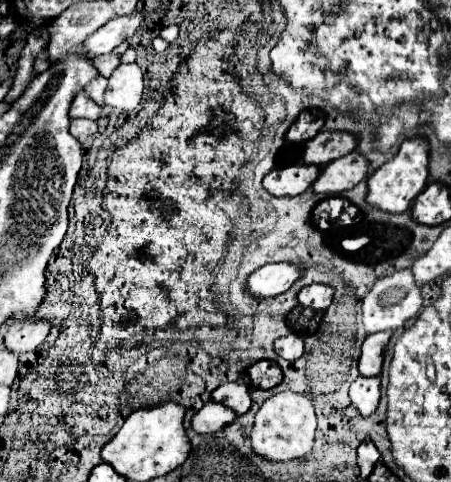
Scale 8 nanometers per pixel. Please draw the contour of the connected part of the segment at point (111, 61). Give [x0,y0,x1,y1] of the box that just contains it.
[94,53,121,78]

